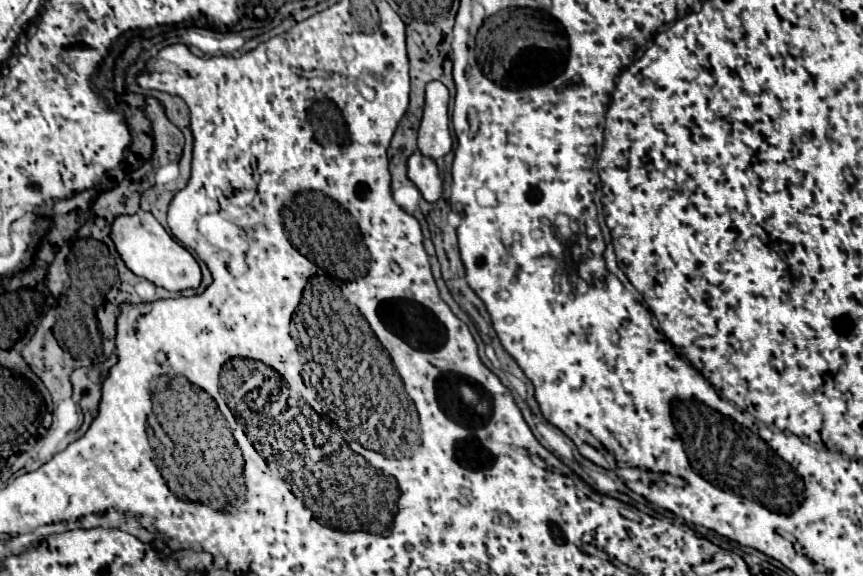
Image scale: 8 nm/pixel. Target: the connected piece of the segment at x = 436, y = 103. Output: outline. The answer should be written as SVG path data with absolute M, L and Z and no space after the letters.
M442 82L426 86L426 106L418 130L418 150L430 158L442 158L452 148L448 126L448 88Z

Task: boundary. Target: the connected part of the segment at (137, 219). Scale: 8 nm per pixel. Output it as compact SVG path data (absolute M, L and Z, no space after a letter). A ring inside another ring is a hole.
M138 210L136 214L122 214L112 222L110 238L116 244L116 250L122 258L122 262L132 270L136 276L150 280L156 286L162 286L166 290L186 290L186 288L198 288L200 284L200 266L194 260L194 256L180 246L164 228L162 224L148 212Z

